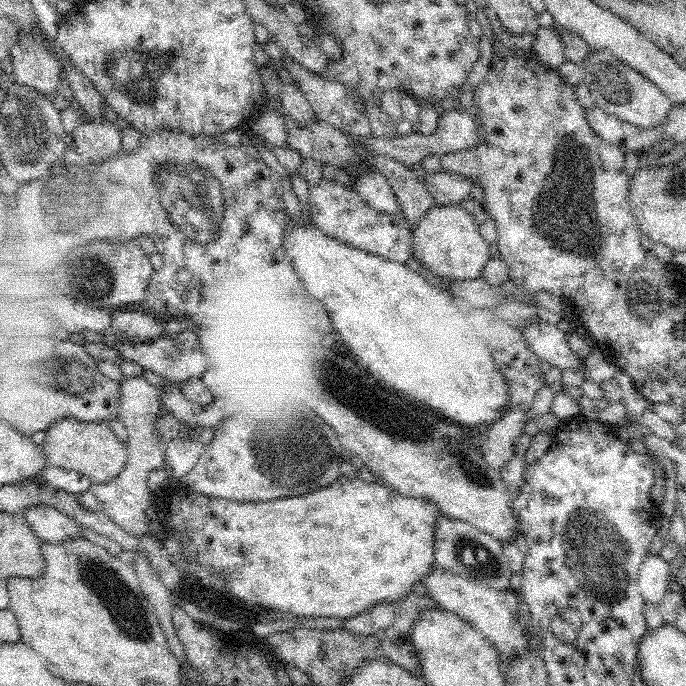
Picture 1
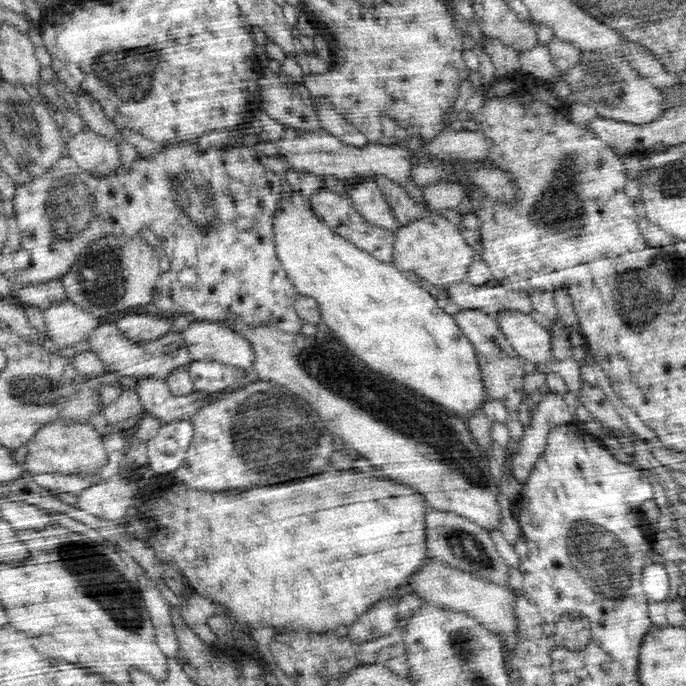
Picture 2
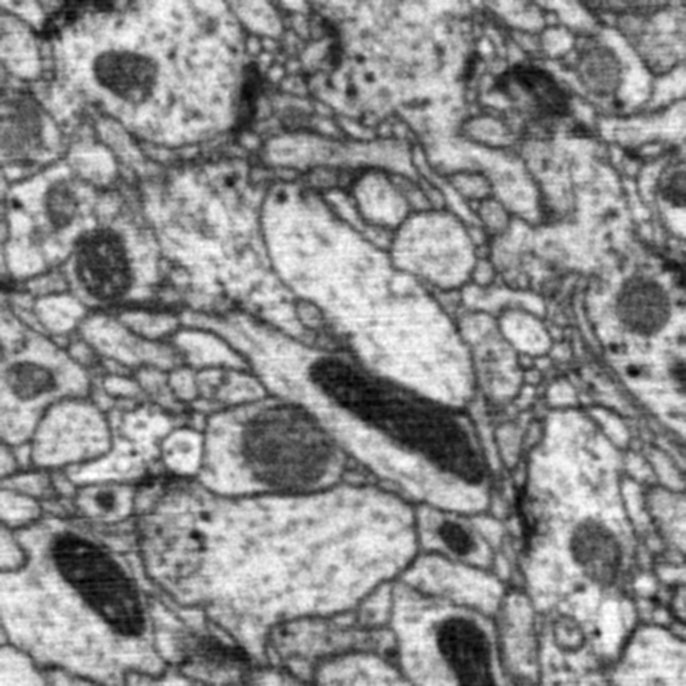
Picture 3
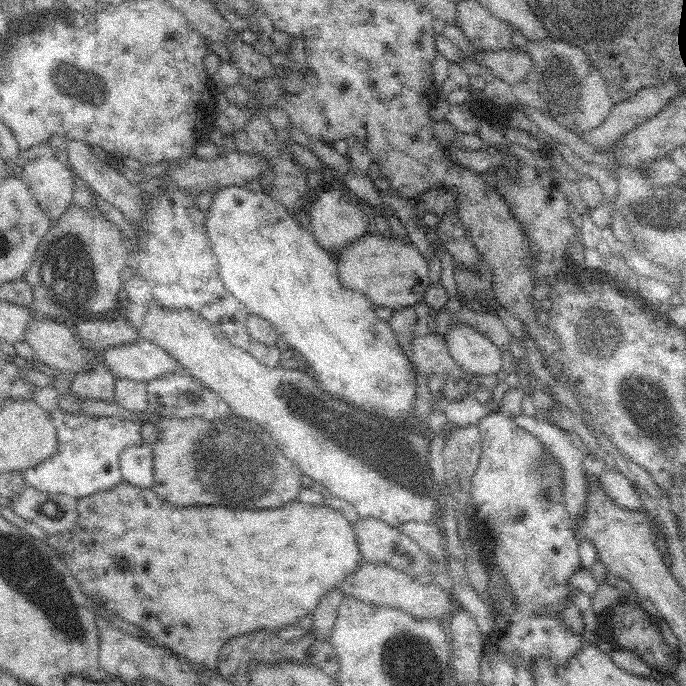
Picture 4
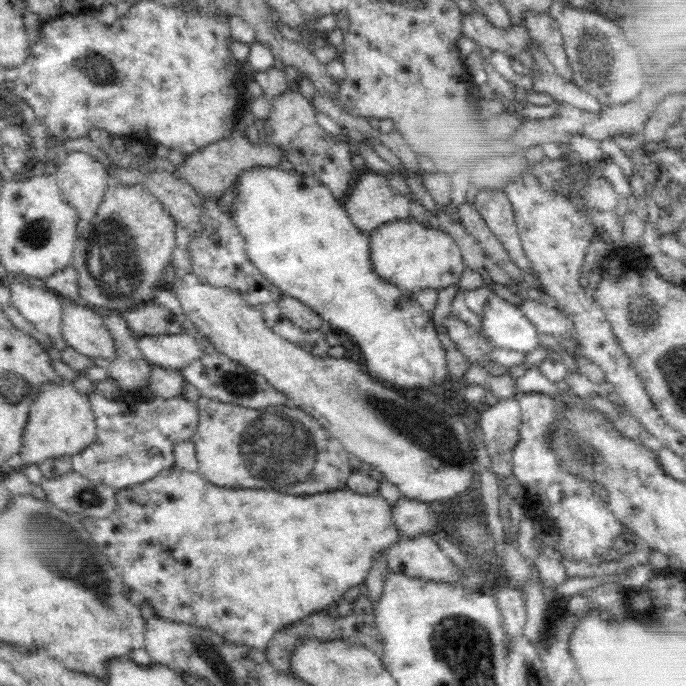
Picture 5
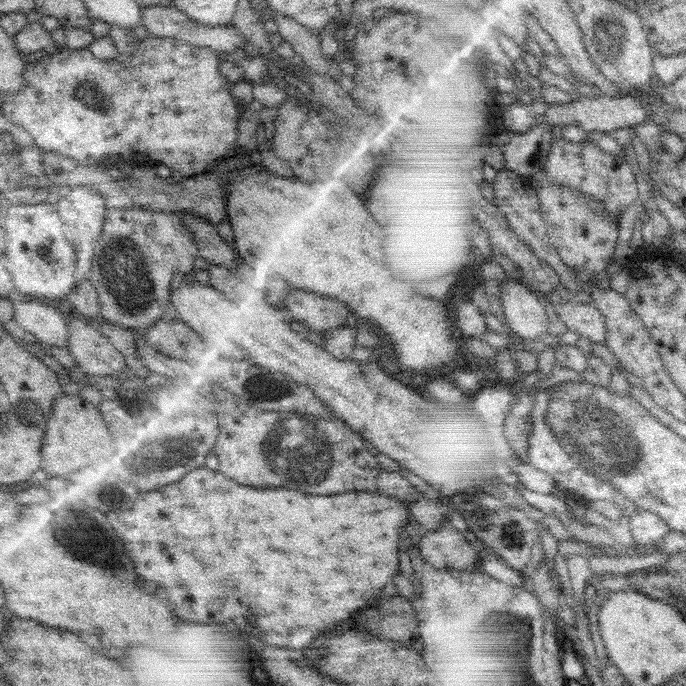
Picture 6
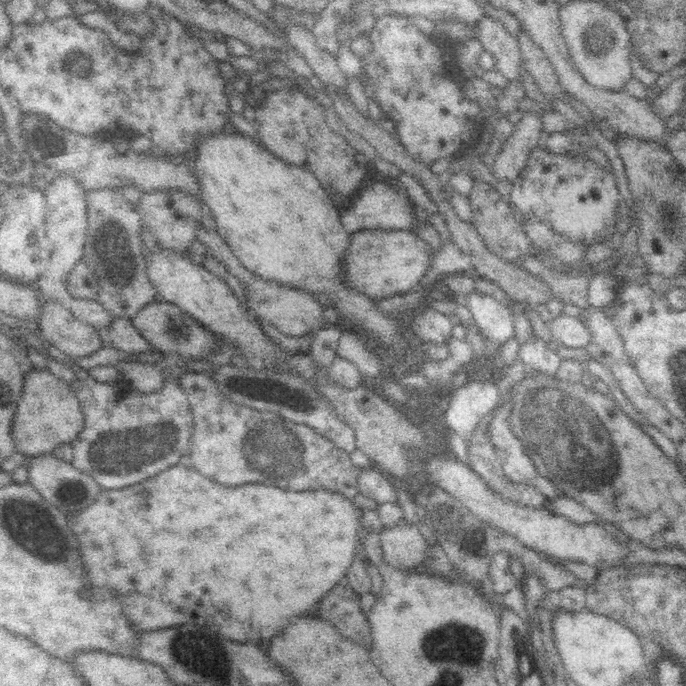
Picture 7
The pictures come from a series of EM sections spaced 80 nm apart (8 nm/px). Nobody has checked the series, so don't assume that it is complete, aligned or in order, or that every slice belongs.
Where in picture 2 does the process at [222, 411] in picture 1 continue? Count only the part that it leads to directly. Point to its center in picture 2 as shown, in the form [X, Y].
[155, 396]

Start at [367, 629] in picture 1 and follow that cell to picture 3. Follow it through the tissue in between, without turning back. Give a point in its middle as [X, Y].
[374, 612]

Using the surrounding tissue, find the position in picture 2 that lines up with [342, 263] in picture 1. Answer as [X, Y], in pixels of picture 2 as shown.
[337, 264]

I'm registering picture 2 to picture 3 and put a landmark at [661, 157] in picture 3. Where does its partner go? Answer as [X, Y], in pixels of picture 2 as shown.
[661, 156]

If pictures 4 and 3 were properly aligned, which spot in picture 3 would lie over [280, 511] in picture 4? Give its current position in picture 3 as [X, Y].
[328, 495]

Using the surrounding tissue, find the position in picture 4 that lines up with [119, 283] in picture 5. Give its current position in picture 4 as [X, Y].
[77, 294]

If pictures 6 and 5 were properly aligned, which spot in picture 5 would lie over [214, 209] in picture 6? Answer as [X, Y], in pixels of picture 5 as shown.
[204, 189]

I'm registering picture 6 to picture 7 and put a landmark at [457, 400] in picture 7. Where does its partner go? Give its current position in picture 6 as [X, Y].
[479, 393]

